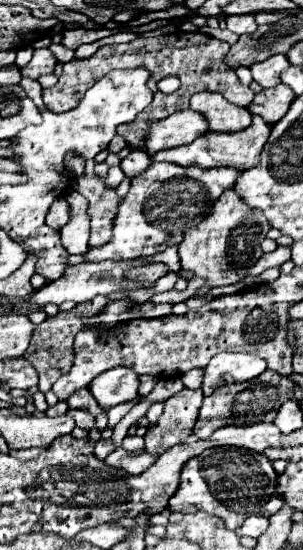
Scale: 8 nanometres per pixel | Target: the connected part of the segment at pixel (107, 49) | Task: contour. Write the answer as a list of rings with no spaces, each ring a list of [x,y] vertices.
[[[193,33],[193,35],[163,35],[163,37],[147,37],[147,39],[137,39],[125,45],[105,45],[99,47],[95,51],[95,55],[87,57],[87,59],[73,59],[69,63],[63,65],[63,73],[57,81],[57,85],[43,89],[43,101],[47,105],[49,111],[53,113],[63,113],[69,111],[73,107],[79,105],[81,97],[87,91],[87,83],[95,83],[99,81],[105,73],[113,71],[113,69],[121,69],[121,67],[137,67],[137,65],[145,65],[149,69],[153,69],[155,73],[155,81],[161,81],[167,75],[177,75],[181,81],[181,87],[177,89],[177,93],[173,95],[163,95],[163,105],[165,107],[173,107],[173,111],[179,109],[187,109],[189,107],[189,97],[197,91],[219,91],[223,93],[231,103],[247,107],[255,93],[241,85],[241,81],[237,79],[235,73],[229,73],[223,65],[223,57],[229,51],[229,43],[213,39],[205,33]]]

